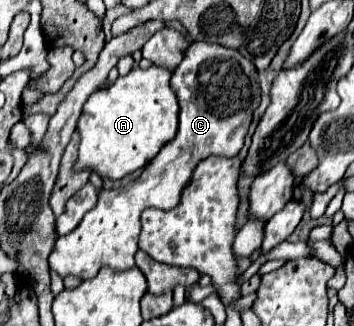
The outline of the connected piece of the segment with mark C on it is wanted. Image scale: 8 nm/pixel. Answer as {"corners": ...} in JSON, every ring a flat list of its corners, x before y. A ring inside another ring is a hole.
{"corners":[[191,42,183,60,173,70,171,88,179,102,179,128,175,138,161,148,139,178,121,188,103,190,99,194,101,202,83,216,81,224,73,232,57,238,49,256,49,268,61,278,77,276,79,280,89,280,95,278,103,266,117,272,133,268,139,248,141,212,145,208,175,208,181,190,201,160,211,154,237,156,243,148,261,94,257,68,251,60,219,44]]}

